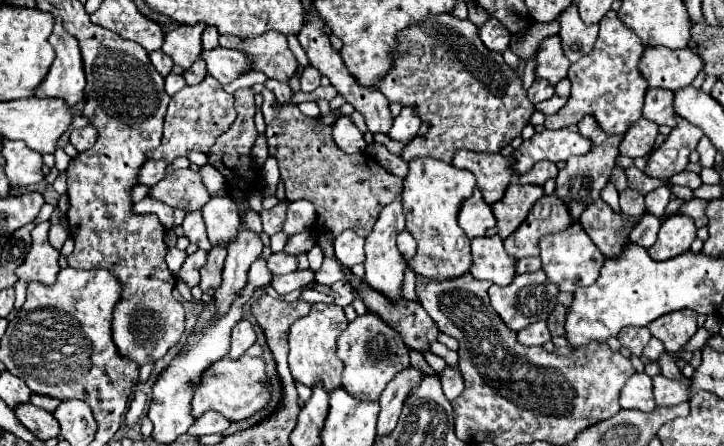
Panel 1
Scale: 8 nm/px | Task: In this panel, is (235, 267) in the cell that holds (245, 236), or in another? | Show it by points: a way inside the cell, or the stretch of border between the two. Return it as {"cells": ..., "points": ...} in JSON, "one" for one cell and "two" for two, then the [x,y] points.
{"cells":"one","points":[[232,262]]}

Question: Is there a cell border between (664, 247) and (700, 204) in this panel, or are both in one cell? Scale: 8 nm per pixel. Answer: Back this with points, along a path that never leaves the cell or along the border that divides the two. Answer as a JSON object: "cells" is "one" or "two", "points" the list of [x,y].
{"cells":"two","points":[[670,216],[687,215],[688,217],[691,217],[694,220],[695,226],[697,228]]}

